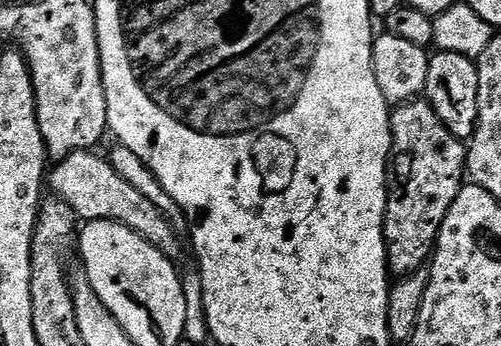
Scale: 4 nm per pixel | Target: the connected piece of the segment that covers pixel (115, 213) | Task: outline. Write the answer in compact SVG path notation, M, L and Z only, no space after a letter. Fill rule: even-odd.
M97 152L69 153L57 162L58 166L48 173L48 189L53 196L59 197L68 207L72 207L75 218L79 222L88 221L119 221L127 225L136 235L140 235L156 251L160 251L169 261L177 262L182 253L182 241L179 230L168 223L165 215L132 183L120 179L105 156L97 157Z

